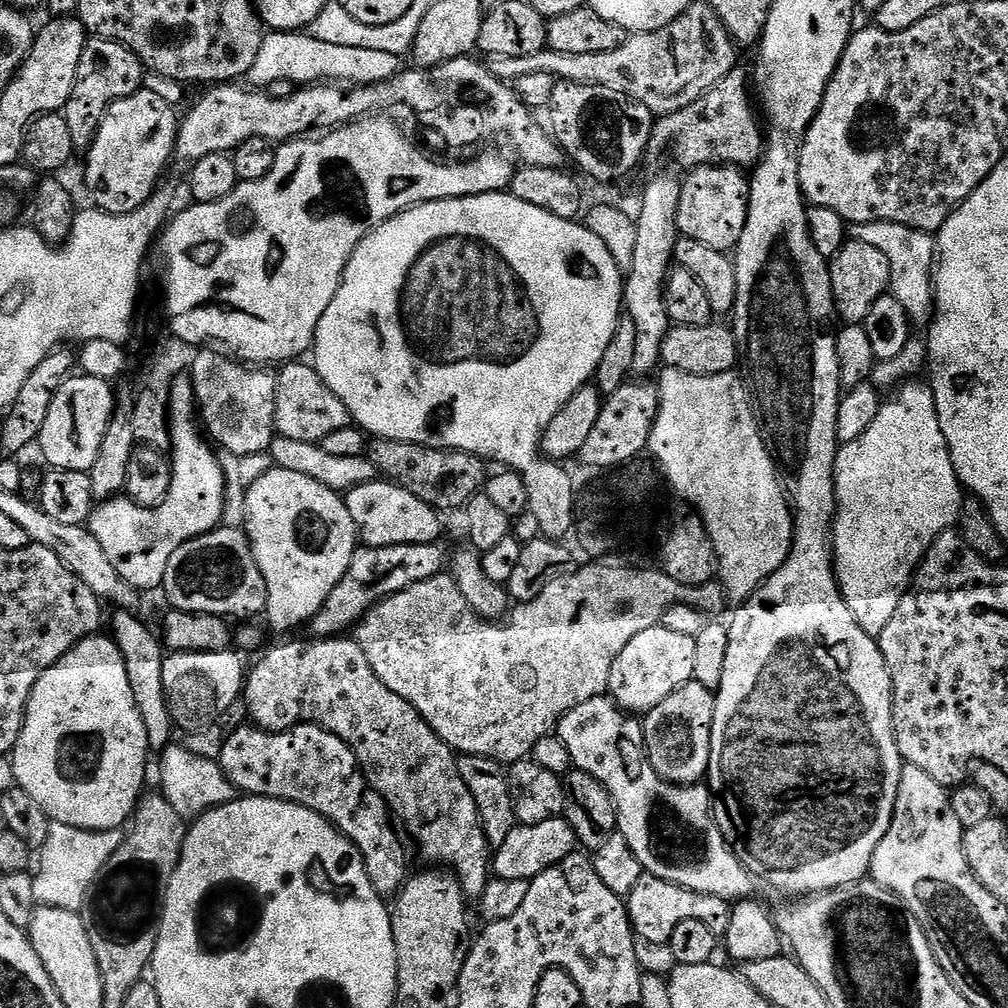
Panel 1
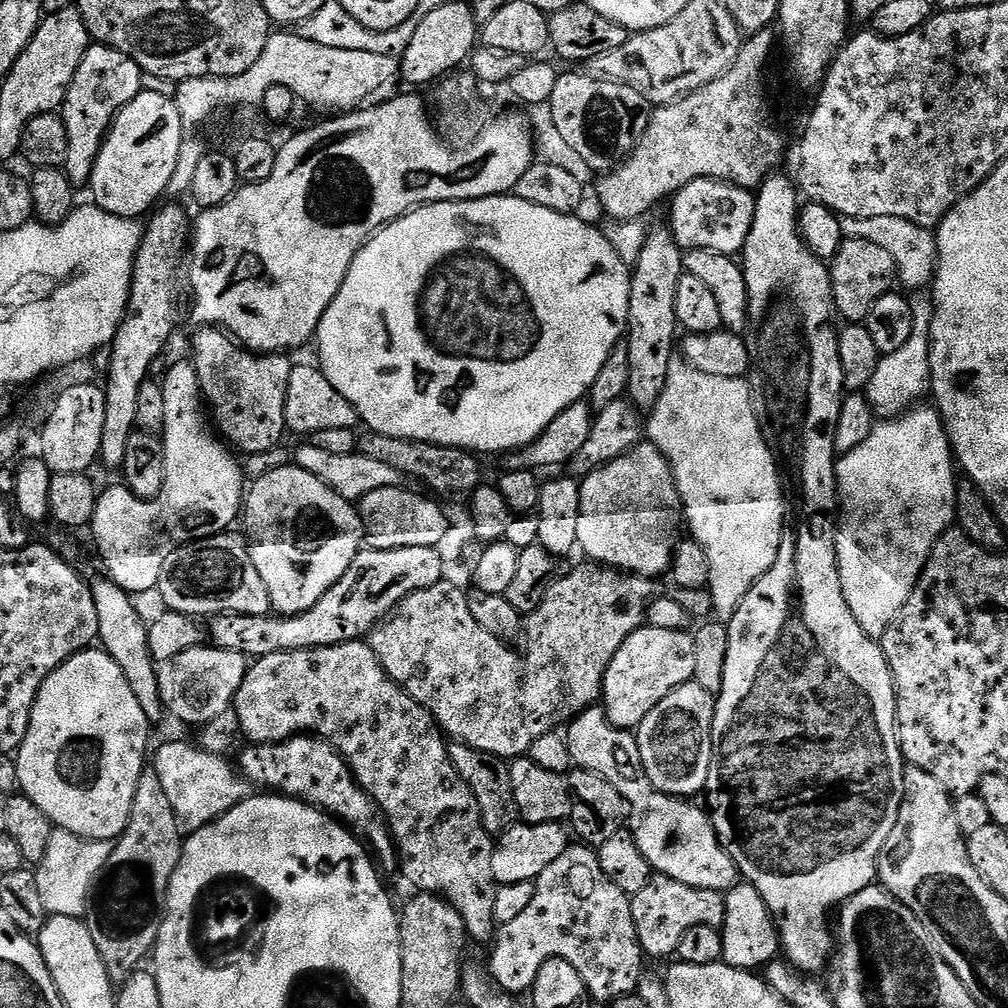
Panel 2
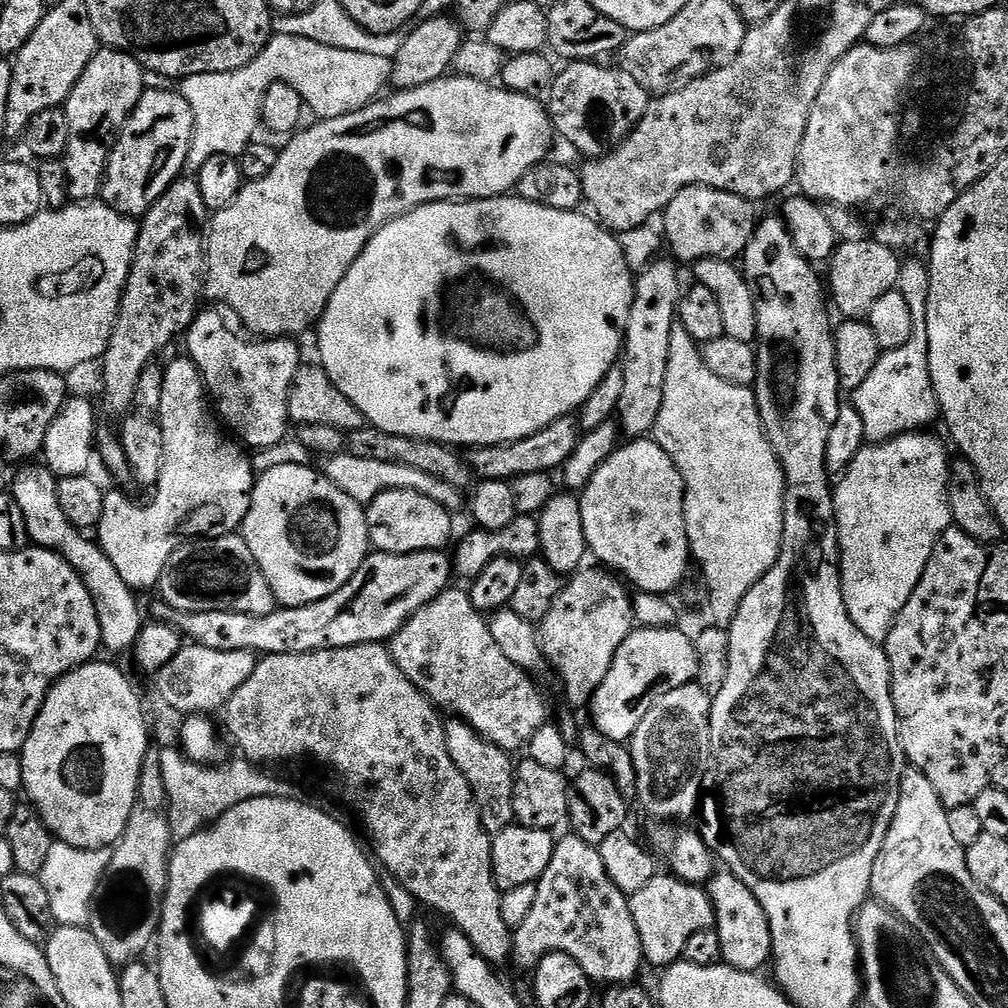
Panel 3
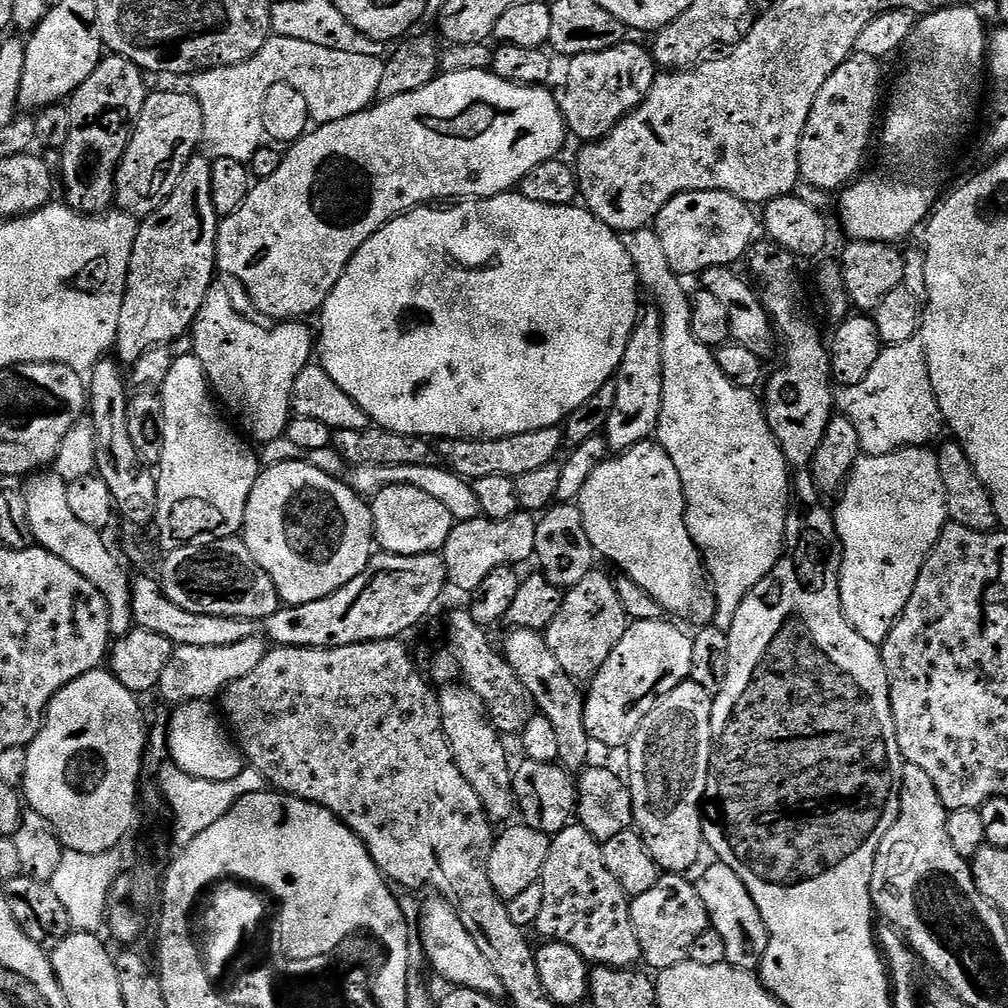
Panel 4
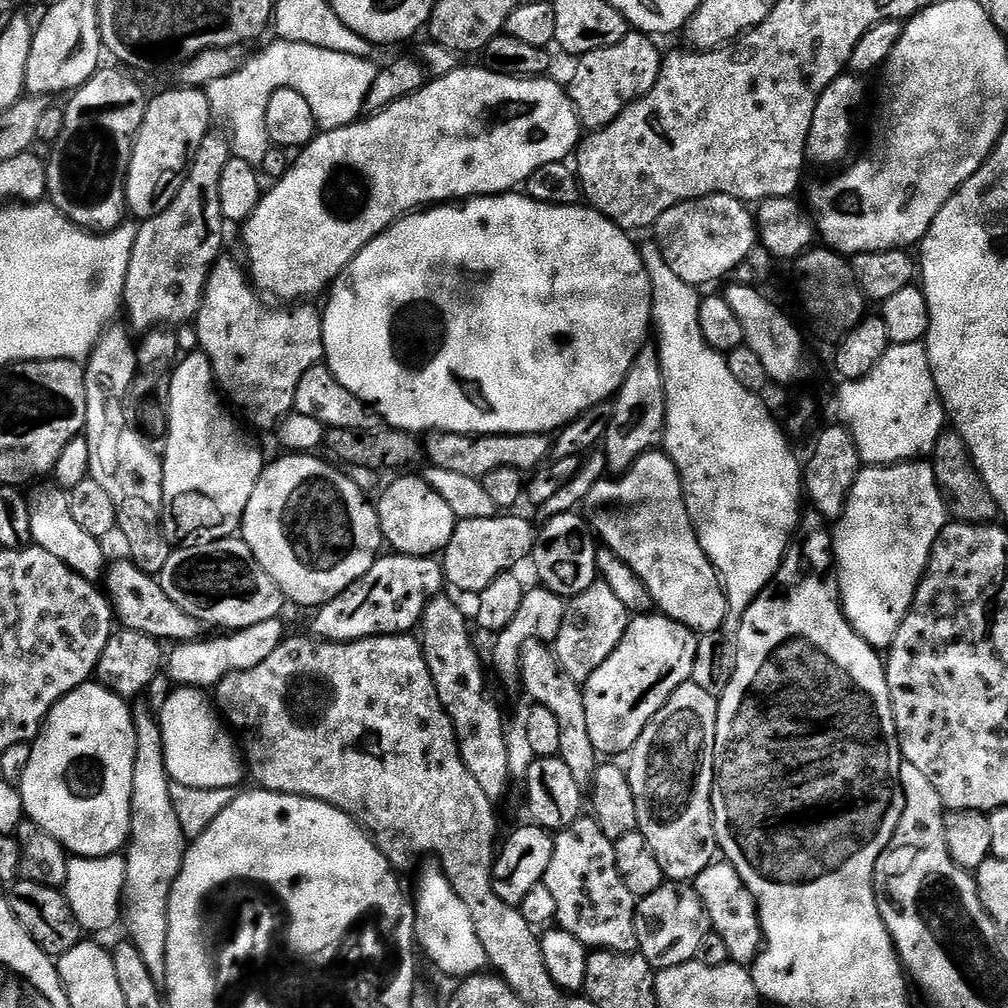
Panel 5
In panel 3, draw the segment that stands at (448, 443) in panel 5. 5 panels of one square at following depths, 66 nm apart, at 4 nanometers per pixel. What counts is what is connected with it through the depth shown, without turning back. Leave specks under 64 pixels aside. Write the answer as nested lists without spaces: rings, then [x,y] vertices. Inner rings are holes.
[[[563,416],[553,422],[549,428],[530,434],[521,440],[509,444],[491,444],[481,448],[469,447],[466,452],[468,465],[480,480],[512,481],[522,474],[549,474],[563,469],[564,464],[574,454],[582,435],[582,429],[572,416]]]

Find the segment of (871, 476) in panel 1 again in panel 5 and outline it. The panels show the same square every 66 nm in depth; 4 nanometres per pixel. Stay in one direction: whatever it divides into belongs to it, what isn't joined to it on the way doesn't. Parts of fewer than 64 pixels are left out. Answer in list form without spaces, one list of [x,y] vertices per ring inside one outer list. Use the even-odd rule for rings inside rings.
[[[914,460],[907,464],[861,467],[848,495],[844,514],[835,521],[832,550],[836,554],[840,606],[844,609],[844,617],[871,648],[887,650],[891,646],[914,602],[914,594],[924,576],[938,534],[949,520],[950,508],[931,463]]]

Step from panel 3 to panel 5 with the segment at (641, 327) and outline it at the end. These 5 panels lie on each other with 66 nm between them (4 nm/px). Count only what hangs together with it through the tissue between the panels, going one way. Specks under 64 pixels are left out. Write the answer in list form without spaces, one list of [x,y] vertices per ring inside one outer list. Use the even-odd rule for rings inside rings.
[[[645,346],[634,358],[622,386],[610,404],[612,417],[602,441],[602,451],[613,477],[623,476],[642,458],[642,454],[661,447],[666,422],[666,390],[662,378],[660,353],[655,347]]]

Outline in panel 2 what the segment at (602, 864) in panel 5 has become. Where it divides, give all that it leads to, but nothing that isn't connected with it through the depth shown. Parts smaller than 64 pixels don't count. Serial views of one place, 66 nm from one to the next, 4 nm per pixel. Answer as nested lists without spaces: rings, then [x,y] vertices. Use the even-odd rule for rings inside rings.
[[[569,846],[562,858],[550,862],[550,866],[546,866],[546,870],[542,870],[534,882],[534,899],[530,901],[530,906],[526,906],[526,911],[514,918],[514,922],[499,925],[490,944],[492,957],[488,960],[486,972],[492,983],[504,992],[527,993],[534,978],[538,978],[538,970],[550,962],[550,958],[562,958],[570,962],[570,966],[582,974],[582,982],[586,982],[591,999],[597,1005],[610,1006],[618,998],[633,995],[637,991],[639,976],[646,969],[646,957],[634,930],[631,899],[625,892],[618,890],[610,878],[606,878],[599,855],[591,847],[579,847]]]

